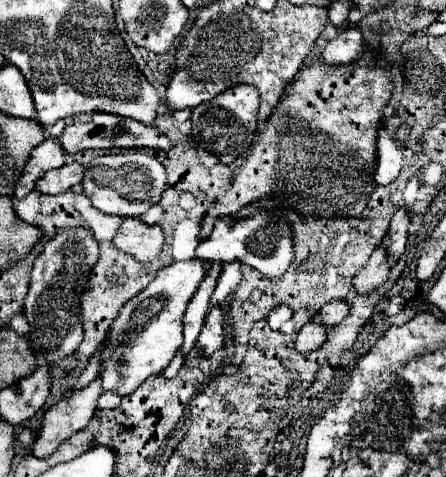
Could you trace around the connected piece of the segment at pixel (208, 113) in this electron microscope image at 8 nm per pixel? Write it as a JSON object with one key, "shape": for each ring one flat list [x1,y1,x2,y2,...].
{"shape":[[239,84,231,90,221,92,215,100,203,102,201,106,193,108,193,140,205,152,217,156,223,164,233,164,235,158,247,156,253,146,253,138,257,132,257,112,259,112,259,92,255,86]]}

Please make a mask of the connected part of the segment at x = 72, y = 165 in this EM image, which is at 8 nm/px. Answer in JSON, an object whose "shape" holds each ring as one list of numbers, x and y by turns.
{"shape":[[69,162,61,168,49,170,35,182,35,192,39,194,61,194,63,190,81,184,83,180,83,166,77,162]]}

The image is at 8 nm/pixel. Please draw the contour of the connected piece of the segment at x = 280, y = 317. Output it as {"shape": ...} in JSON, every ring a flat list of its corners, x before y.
{"shape":[[277,306,277,308,271,310,267,322,269,322,269,326,271,326,273,330,281,330,281,326,283,326,287,320,291,320,291,316,293,316,291,308,287,308,287,306]]}

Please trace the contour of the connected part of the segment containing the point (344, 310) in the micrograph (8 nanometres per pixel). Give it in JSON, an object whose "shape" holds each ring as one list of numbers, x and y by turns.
{"shape":[[329,302,319,310,319,322,325,328,337,326,349,314,349,306,345,302]]}

